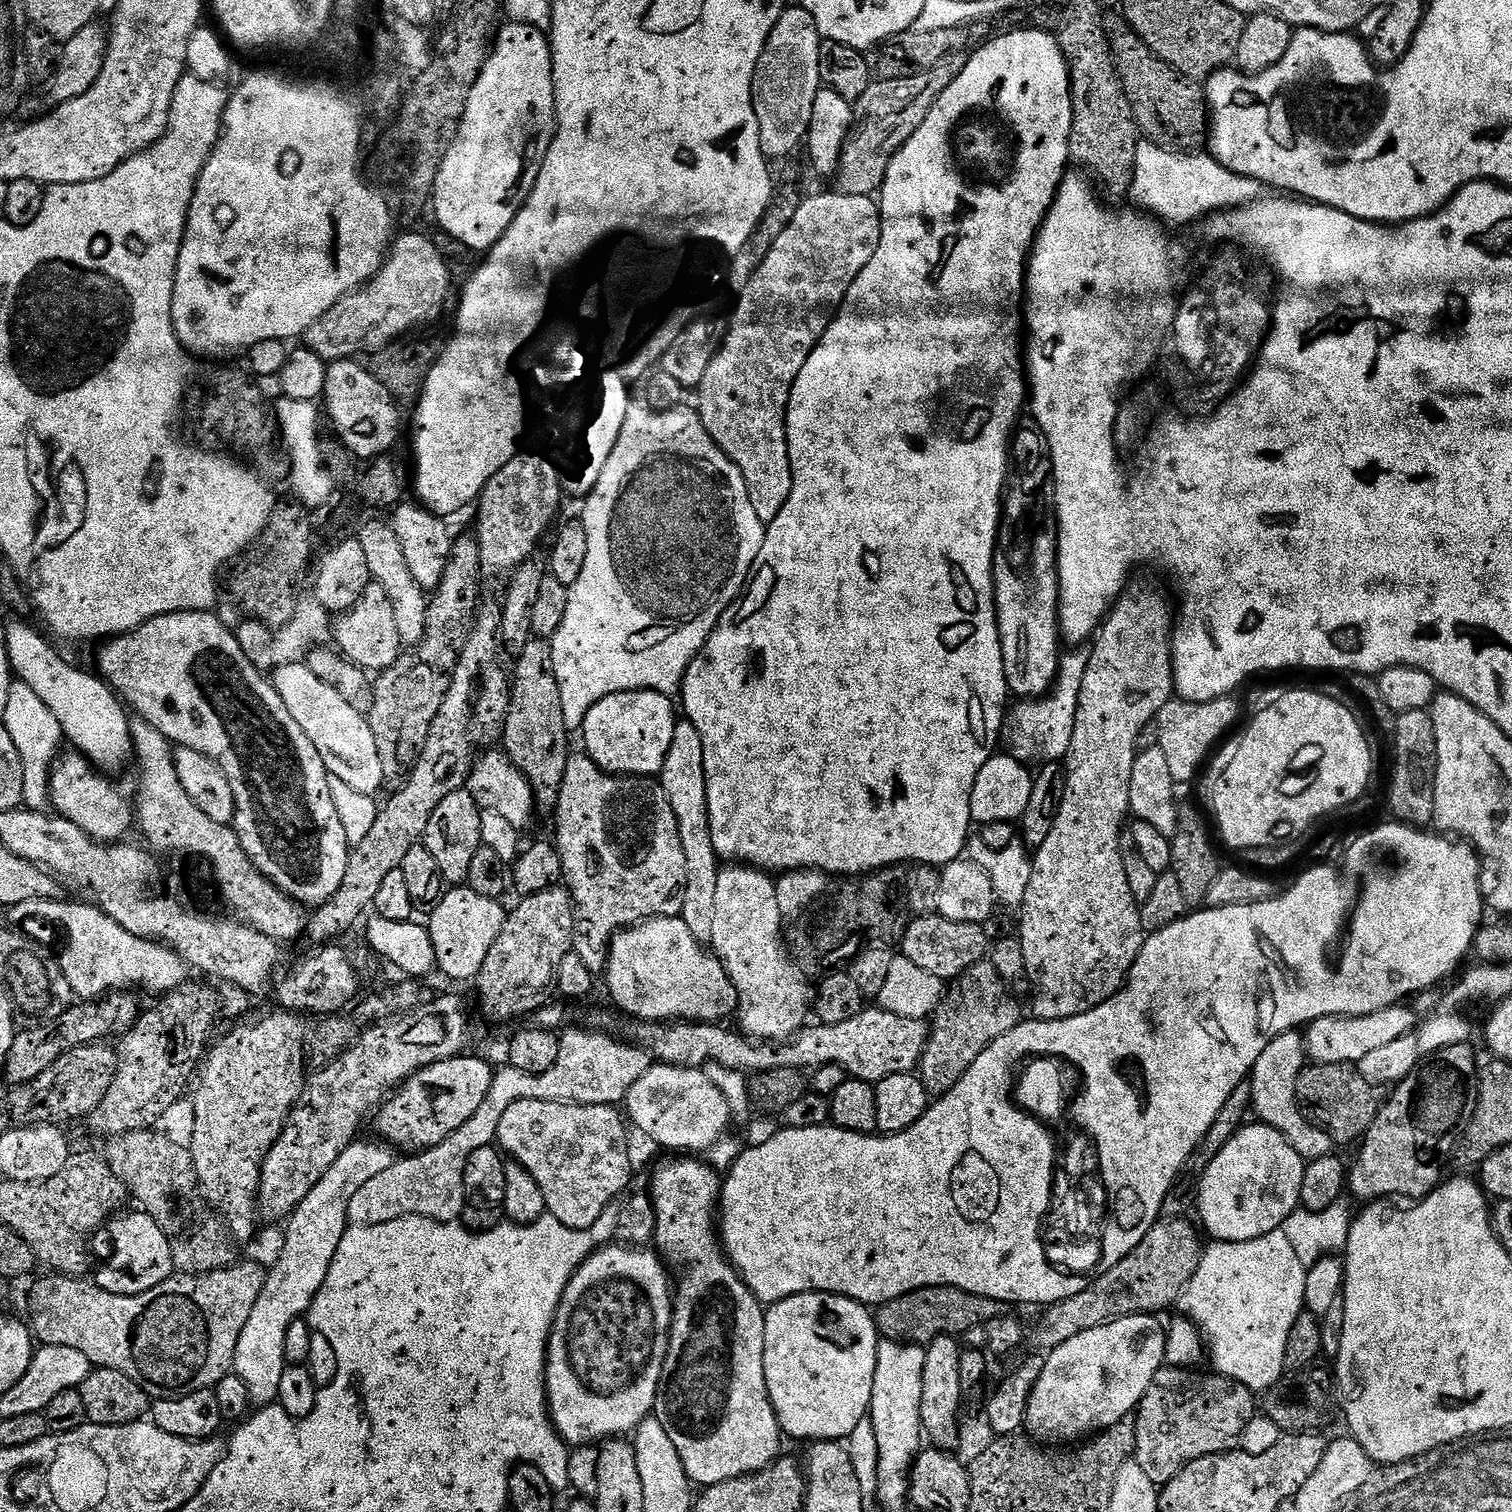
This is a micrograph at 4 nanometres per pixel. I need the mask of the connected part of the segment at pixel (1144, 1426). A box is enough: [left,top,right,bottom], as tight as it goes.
[1134,1366,1257,1486]

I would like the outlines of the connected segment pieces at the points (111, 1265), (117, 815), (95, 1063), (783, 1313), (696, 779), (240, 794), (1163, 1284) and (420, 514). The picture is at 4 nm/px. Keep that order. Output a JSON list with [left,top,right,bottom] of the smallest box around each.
[[94,1211,174,1296],[50,750,134,842],[12,1042,118,1126],[764,1292,880,1442],[658,719,718,942],[99,611,350,910],[1044,1218,1202,1349],[390,502,474,590]]

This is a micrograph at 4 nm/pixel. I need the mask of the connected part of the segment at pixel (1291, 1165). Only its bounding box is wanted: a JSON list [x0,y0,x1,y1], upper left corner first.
[1194,1122,1305,1242]

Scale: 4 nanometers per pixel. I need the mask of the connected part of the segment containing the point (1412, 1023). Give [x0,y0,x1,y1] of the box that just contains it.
[1303,1006,1418,1065]

